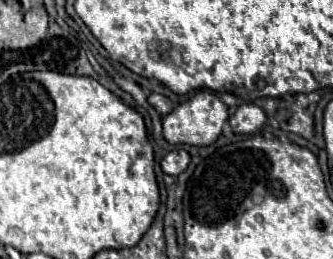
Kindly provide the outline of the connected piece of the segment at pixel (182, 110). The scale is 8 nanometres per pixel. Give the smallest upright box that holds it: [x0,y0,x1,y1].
[162,90,228,146]

